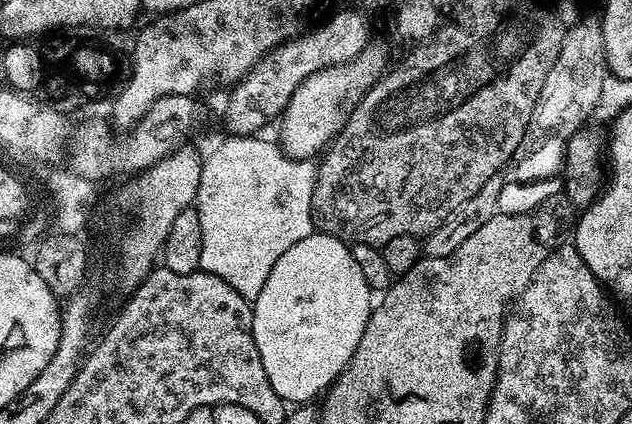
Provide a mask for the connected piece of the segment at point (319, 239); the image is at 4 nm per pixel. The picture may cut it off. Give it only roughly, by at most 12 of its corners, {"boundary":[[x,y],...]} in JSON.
{"boundary":[[316,230],[252,304],[270,386],[332,387],[374,293],[345,241]]}

